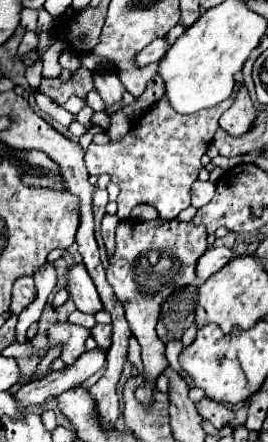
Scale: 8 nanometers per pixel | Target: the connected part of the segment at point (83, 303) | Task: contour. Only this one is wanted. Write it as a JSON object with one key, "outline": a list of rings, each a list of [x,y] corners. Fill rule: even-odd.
{"outline":[[[83,265],[69,267],[65,277],[67,277],[69,295],[81,313],[95,315],[97,311],[103,309],[99,293],[97,293],[97,289],[95,289],[95,285],[93,285],[93,281],[91,281],[91,277]]]}

